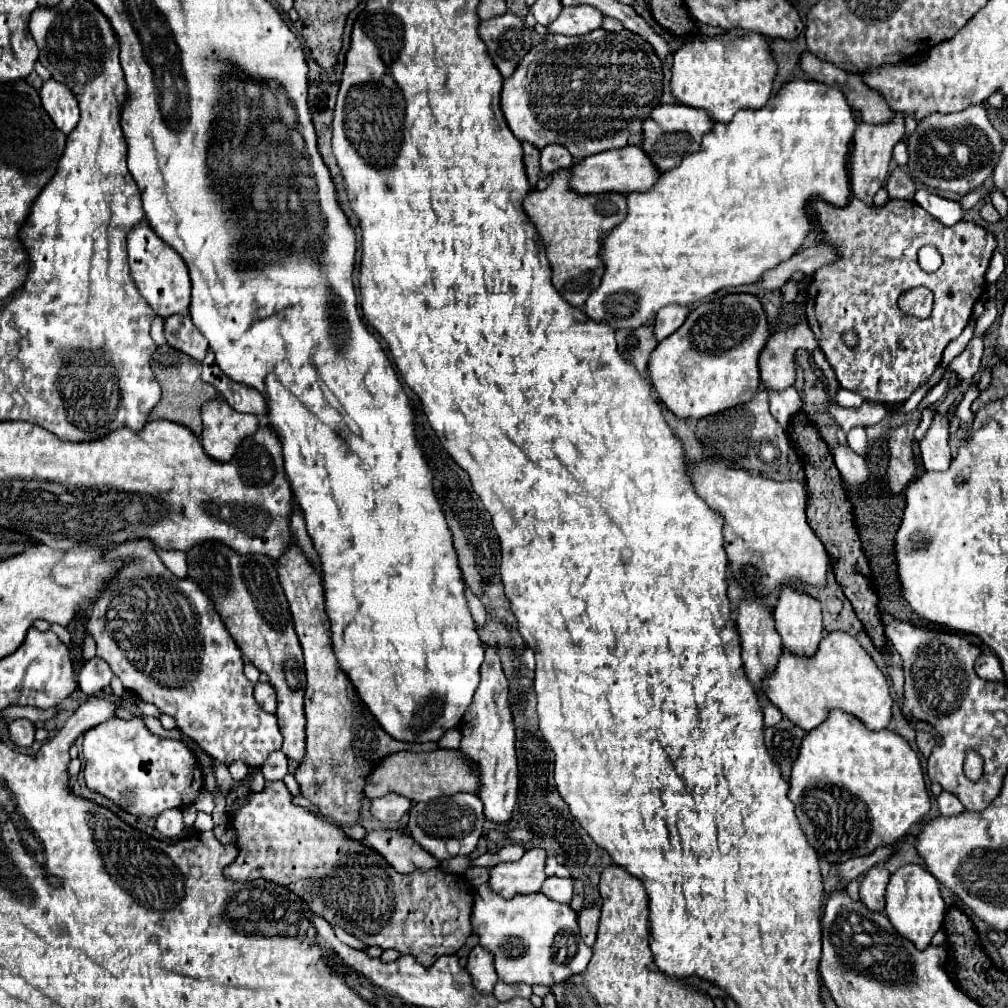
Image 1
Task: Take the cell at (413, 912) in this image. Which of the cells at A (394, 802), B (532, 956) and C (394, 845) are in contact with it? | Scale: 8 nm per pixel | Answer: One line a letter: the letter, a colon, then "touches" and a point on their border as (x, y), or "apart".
A: apart
B: touches (471, 911)
C: touches (391, 865)

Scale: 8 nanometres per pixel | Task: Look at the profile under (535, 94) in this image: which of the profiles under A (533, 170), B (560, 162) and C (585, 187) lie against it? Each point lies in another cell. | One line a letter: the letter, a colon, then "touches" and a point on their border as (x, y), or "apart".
A: touches (530, 143)
B: touches (563, 146)
C: touches (609, 149)

